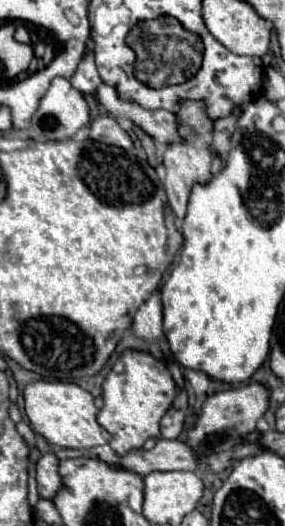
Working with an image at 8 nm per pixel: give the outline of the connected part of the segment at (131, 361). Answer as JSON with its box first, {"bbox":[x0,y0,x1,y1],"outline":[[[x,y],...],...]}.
{"bbox":[97,351,179,457],"outline":[[[123,351],[103,383],[103,409],[97,415],[101,427],[111,433],[111,449],[123,457],[143,447],[147,439],[161,439],[159,421],[179,395],[165,363],[143,351]]]}

